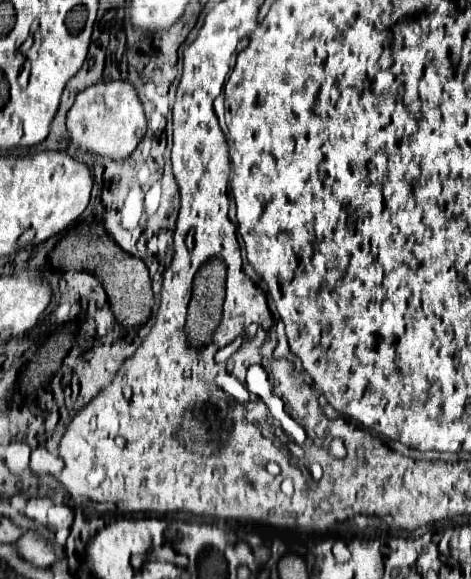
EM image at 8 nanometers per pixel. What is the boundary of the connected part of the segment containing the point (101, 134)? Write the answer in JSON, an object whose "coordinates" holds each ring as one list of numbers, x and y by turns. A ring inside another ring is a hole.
{"coordinates":[[110,81,110,83,96,83,84,89,72,109,68,111,68,131,70,141,80,149,90,153,110,157,110,159,124,159,128,157,142,137,146,135,146,117,142,101,130,81]]}

